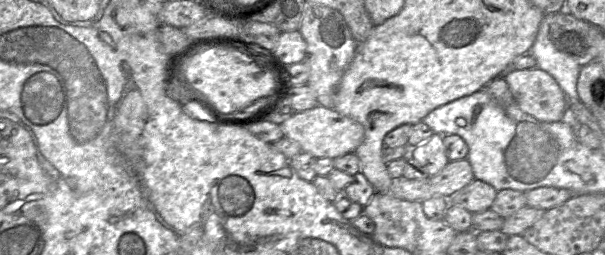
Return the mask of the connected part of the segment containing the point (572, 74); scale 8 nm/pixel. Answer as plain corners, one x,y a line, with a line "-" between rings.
545,17
539,27
530,53
536,59
536,68
550,74
557,81
569,101
580,101
577,81
582,66
554,46
549,37
549,26

